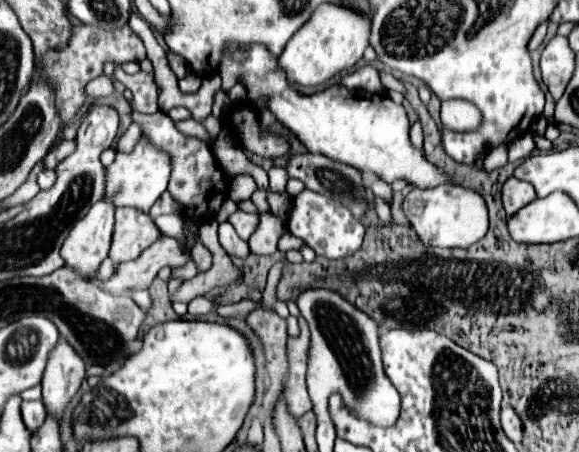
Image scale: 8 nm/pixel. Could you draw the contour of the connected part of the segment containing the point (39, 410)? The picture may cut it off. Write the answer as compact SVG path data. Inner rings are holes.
M23 401L21 403L21 415L23 415L25 427L29 431L37 431L45 421L45 407L41 401Z

